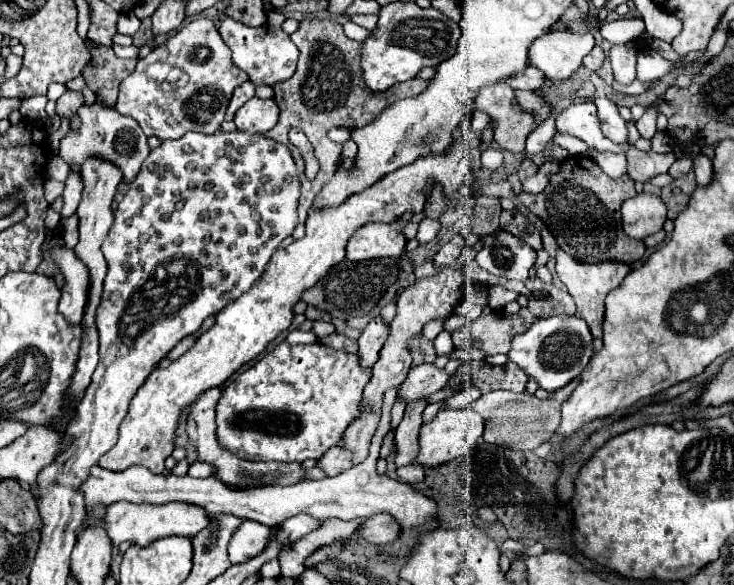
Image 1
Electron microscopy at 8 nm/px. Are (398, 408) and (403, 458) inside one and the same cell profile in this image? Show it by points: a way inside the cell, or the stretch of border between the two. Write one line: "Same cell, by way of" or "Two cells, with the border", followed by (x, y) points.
Two cells, with the border (396, 429), (397, 427), (399, 427), (401, 419), (403, 419), (403, 413), (405, 413), (405, 407), (407, 407), (407, 402)

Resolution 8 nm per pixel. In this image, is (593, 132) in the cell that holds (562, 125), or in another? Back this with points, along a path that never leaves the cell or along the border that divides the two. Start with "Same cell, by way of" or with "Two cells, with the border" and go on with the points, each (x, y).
Same cell, by way of (578, 130)

